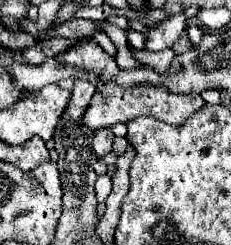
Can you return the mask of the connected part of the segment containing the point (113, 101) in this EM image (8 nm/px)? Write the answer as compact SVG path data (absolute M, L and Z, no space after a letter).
M105 83L103 87L97 87L87 113L83 113L83 123L87 123L89 129L97 131L103 127L113 127L115 123L127 123L135 117L149 115L159 121L179 125L183 123L189 115L199 111L205 105L201 95L175 95L167 91L165 87L155 87L155 85L143 85L143 87L115 87L115 83Z

